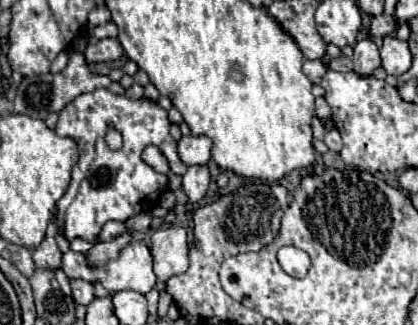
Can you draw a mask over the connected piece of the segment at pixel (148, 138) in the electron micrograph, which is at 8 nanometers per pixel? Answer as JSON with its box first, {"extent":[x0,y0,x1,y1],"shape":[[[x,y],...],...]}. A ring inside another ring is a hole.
{"extent":[55,90,187,244],"shape":[[[111,90],[81,94],[59,112],[59,122],[55,128],[57,136],[73,138],[79,146],[79,162],[73,168],[71,184],[55,204],[55,222],[67,240],[83,238],[95,244],[105,222],[125,222],[127,218],[139,212],[149,212],[159,204],[161,194],[167,190],[169,178],[167,174],[159,174],[147,166],[141,160],[141,152],[145,146],[153,144],[167,156],[171,172],[187,172],[187,166],[177,154],[177,142],[169,134],[169,126],[171,122],[167,120],[167,110],[163,110],[157,102],[147,98],[131,100],[127,96],[115,96]],[[109,126],[123,134],[123,146],[115,152],[105,144]]]}

